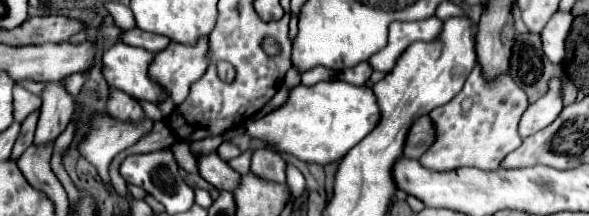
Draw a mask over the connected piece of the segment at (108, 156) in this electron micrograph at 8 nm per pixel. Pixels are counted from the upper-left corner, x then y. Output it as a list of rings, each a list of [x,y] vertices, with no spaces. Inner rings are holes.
[[[95,116],[93,128],[81,140],[81,154],[97,168],[101,180],[108,189],[112,188],[109,176],[109,162],[125,148],[135,144],[143,134],[151,130],[151,120],[141,120],[137,124],[121,124],[111,120],[109,116]]]

